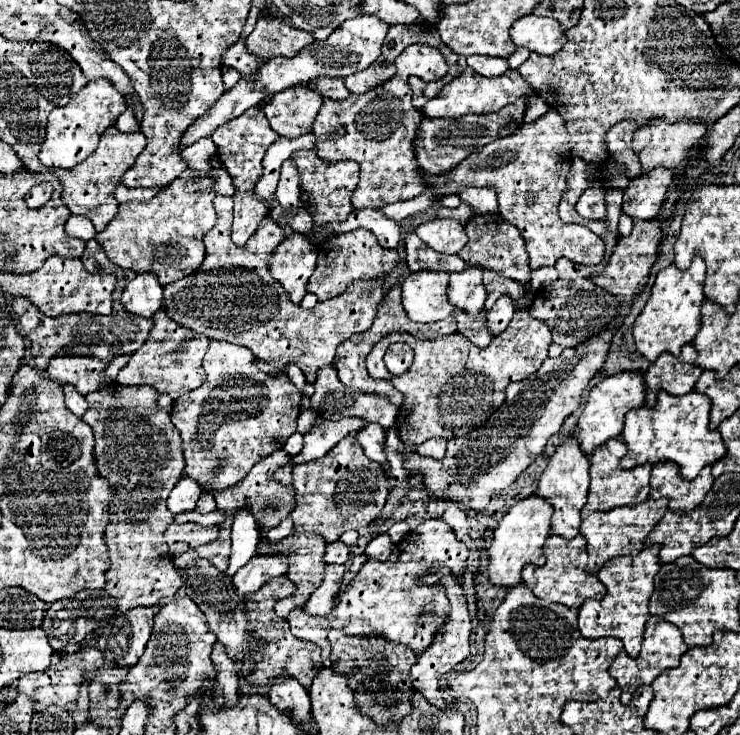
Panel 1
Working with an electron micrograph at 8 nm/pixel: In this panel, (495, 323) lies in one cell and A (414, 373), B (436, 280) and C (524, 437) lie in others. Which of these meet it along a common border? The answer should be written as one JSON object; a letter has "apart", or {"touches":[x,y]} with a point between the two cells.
{"A":{"touches":[506,326]},"B":"apart","C":"apart"}

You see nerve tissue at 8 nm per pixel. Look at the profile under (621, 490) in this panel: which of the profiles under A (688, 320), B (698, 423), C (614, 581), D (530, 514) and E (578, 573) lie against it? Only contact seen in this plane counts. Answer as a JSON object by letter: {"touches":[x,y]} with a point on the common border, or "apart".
{"A":"apart","B":{"touches":[625,455]},"C":"apart","D":"apart","E":"apart"}

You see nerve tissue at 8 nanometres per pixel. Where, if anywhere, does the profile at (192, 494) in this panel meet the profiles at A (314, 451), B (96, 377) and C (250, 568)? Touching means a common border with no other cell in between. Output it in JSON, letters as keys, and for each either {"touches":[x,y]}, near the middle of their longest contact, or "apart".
{"A":"apart","B":"apart","C":"apart"}

